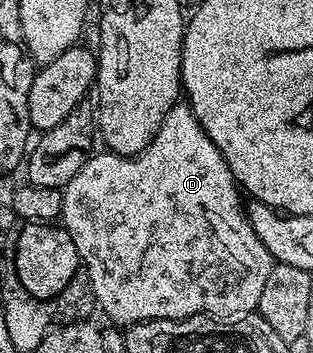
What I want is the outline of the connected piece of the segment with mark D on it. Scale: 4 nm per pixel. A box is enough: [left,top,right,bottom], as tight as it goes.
[60,102,274,326]

